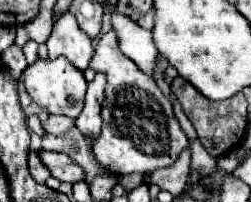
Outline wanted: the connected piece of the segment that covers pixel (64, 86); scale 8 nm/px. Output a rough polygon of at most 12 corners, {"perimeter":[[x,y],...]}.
{"perimeter":[[65,57],[37,59],[21,79],[49,113],[77,119],[87,81]]}

